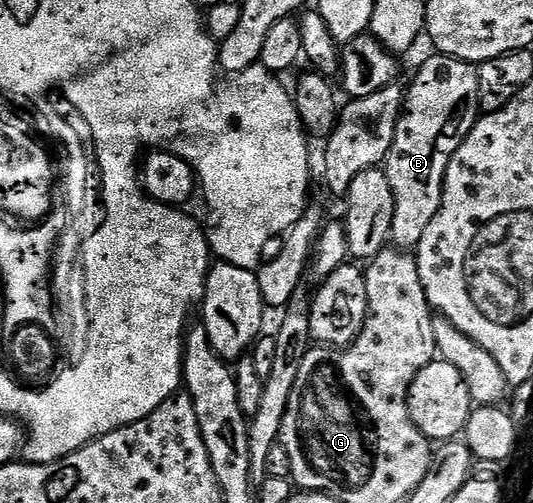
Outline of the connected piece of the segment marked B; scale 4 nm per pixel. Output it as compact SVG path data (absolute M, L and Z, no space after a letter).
M438 52L432 55L432 58L424 60L423 67L416 72L411 87L409 85L406 87L403 113L399 118L396 135L393 136L392 146L388 150L385 161L389 188L393 188L393 200L395 201L391 242L399 248L418 247L421 236L425 236L425 228L429 228L433 216L437 216L441 208L443 181L445 172L449 168L449 160L457 152L457 148L461 148L461 144L481 117L479 93L477 92L478 65Z

